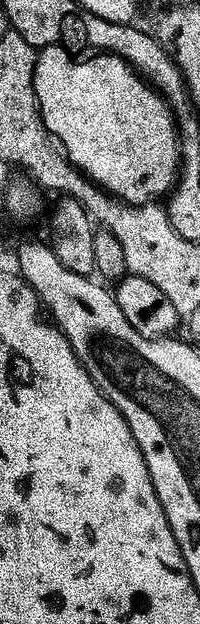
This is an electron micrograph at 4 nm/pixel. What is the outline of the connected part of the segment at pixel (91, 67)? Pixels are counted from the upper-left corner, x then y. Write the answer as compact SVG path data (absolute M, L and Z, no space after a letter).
M62 48L41 49L34 71L34 89L46 129L75 169L111 197L127 206L165 201L180 175L180 133L169 103L119 56L94 54L91 60L73 60Z

